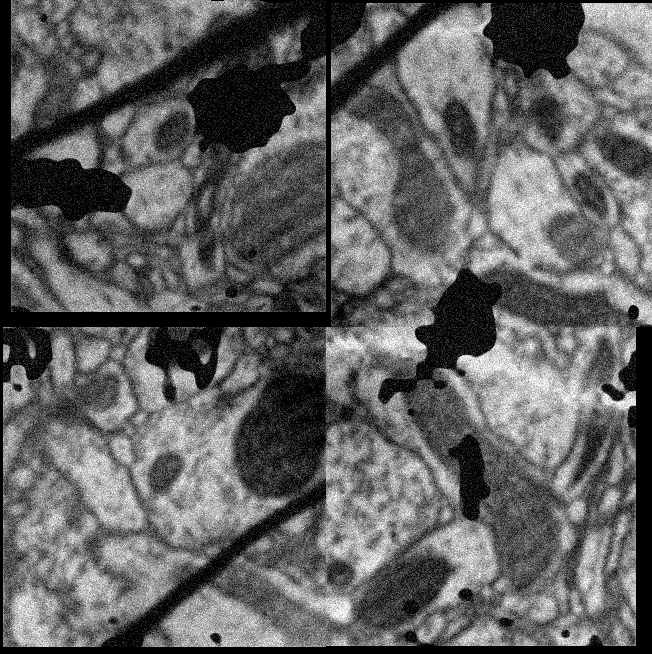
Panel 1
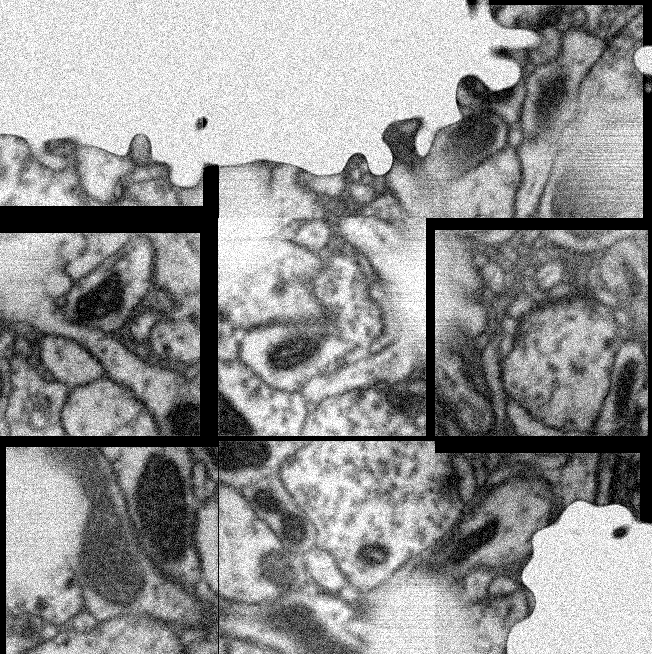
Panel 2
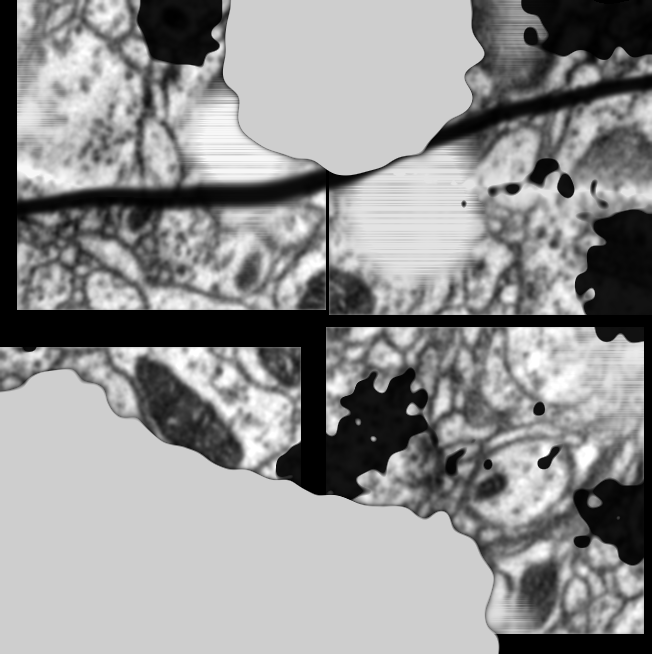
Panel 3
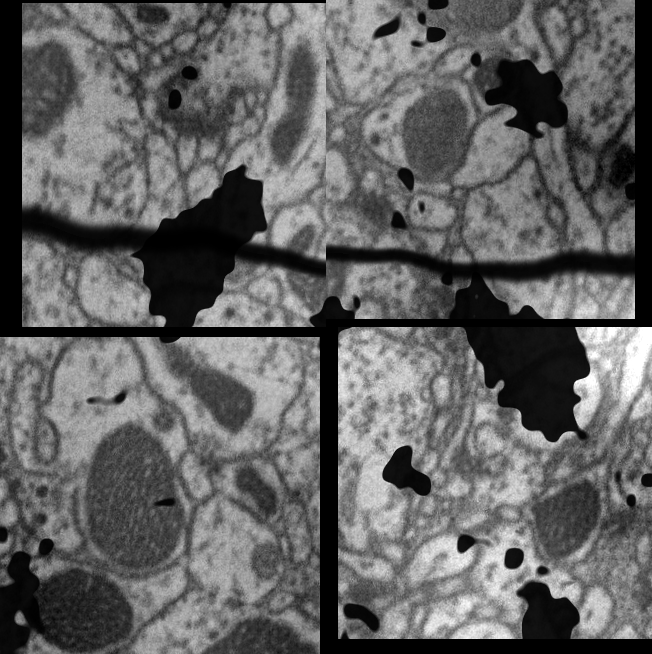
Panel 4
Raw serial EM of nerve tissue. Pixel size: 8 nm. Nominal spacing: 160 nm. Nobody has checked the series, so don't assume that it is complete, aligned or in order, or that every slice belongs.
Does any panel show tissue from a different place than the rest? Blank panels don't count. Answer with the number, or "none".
none

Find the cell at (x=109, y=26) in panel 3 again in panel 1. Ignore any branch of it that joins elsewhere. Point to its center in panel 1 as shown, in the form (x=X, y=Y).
(x=91, y=351)

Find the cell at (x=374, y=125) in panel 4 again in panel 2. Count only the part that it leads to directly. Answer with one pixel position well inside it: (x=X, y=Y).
(x=470, y=136)

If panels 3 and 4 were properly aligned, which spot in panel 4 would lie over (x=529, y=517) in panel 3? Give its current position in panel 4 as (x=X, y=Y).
(x=549, y=456)

